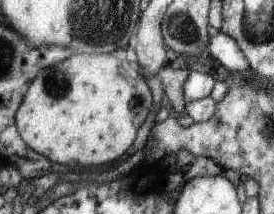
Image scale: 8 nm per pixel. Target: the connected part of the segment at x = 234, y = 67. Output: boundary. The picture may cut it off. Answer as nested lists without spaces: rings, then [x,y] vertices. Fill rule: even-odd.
[[[212,30],[207,53],[216,58],[232,74],[241,75],[242,72],[250,70],[249,62],[243,50],[240,50],[239,43],[222,32]]]

